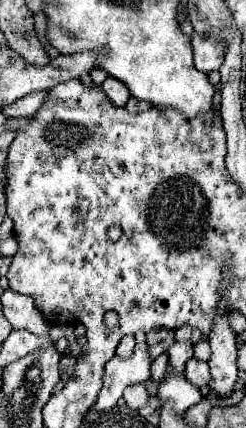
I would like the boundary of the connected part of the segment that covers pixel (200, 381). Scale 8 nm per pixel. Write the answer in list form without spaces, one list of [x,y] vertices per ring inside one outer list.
[[[191,358],[187,362],[187,368],[185,368],[185,378],[195,384],[197,388],[203,388],[209,384],[209,364],[207,362],[201,362],[197,358]]]

